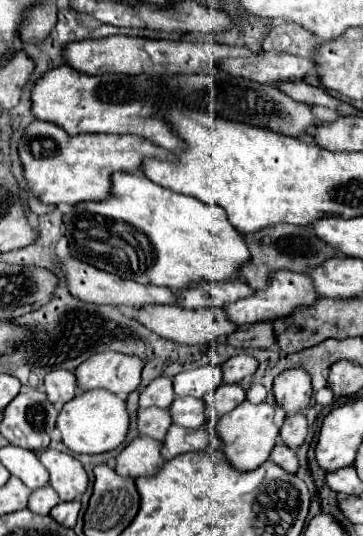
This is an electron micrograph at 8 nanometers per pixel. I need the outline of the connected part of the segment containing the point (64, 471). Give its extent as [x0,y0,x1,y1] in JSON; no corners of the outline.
[39,449,89,501]

